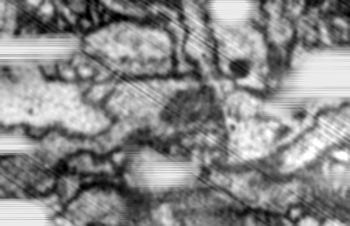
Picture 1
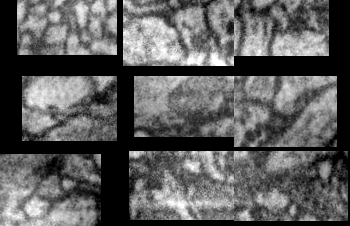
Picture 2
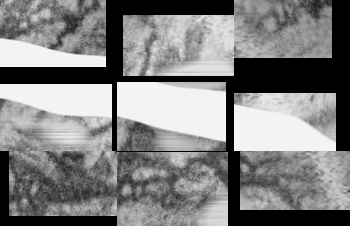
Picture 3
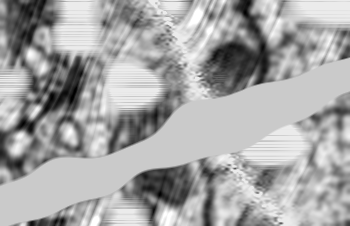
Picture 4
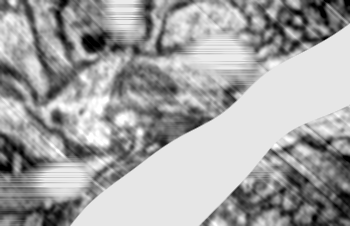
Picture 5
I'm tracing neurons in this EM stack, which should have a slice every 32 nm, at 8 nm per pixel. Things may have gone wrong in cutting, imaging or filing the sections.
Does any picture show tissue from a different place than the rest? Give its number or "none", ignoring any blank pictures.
4

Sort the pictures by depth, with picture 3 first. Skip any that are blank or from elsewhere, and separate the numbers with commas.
3, 1, 5, 2

